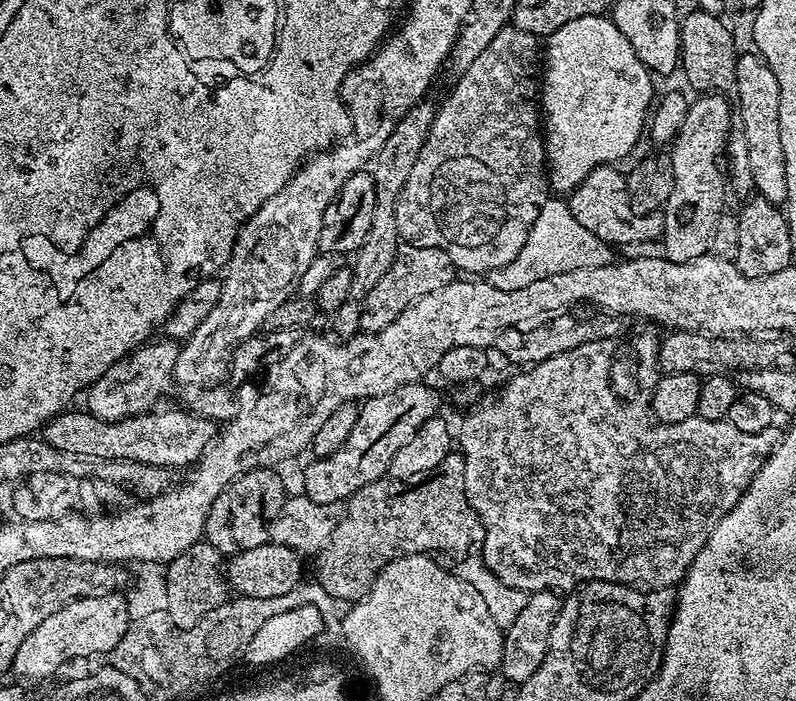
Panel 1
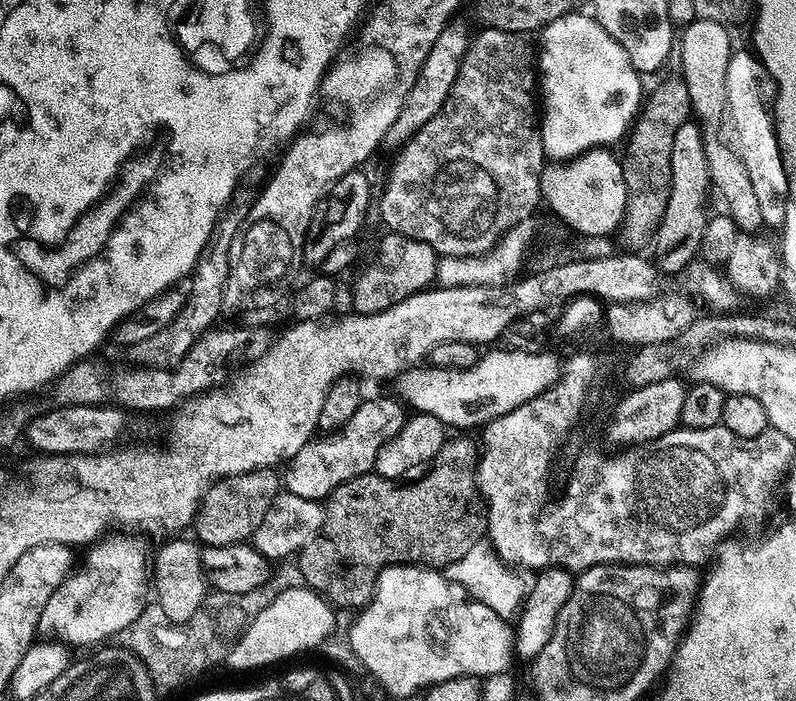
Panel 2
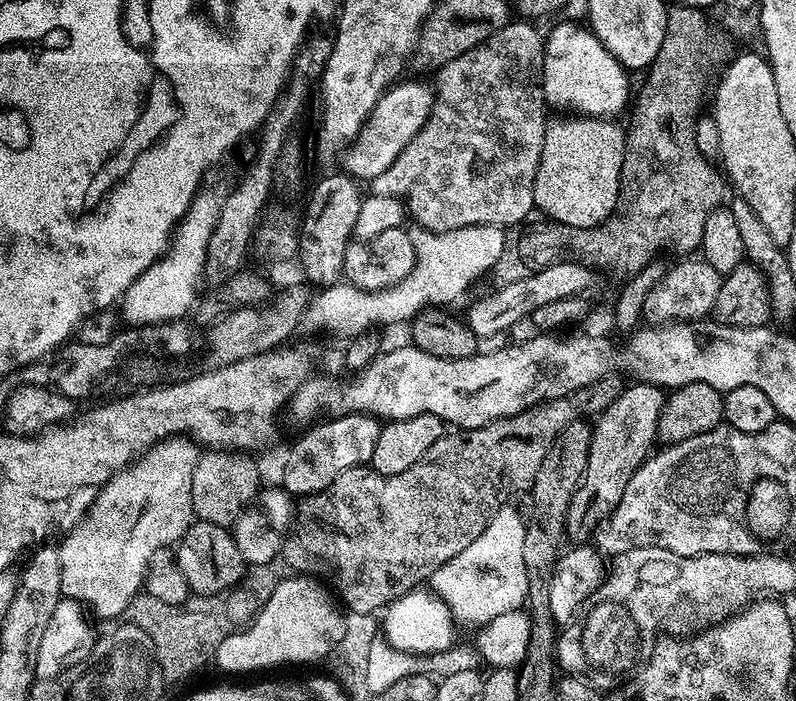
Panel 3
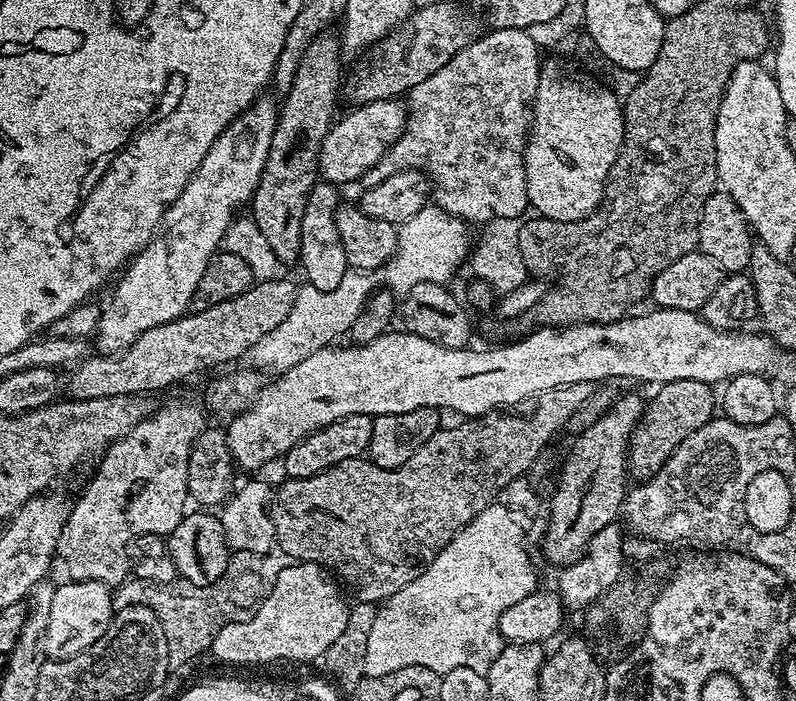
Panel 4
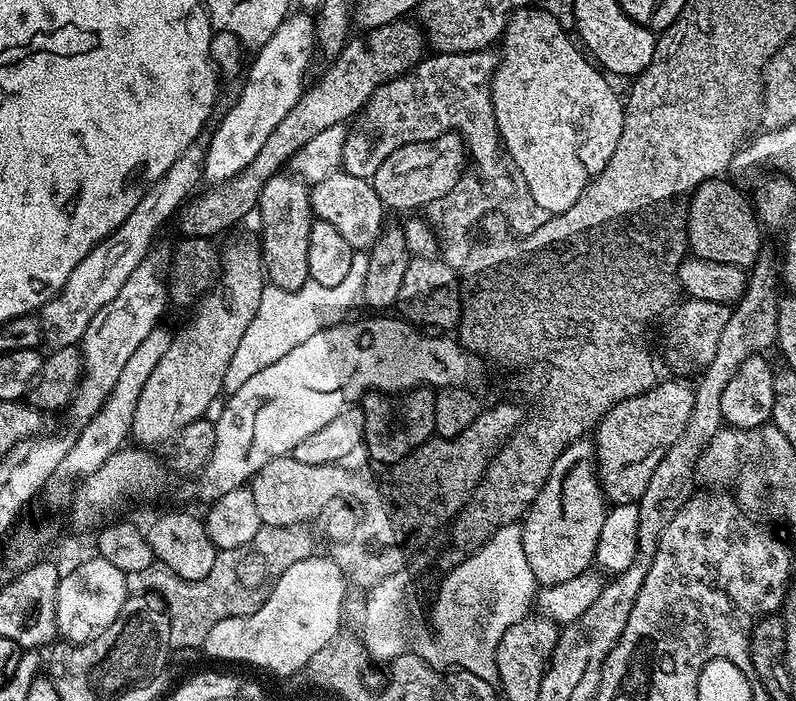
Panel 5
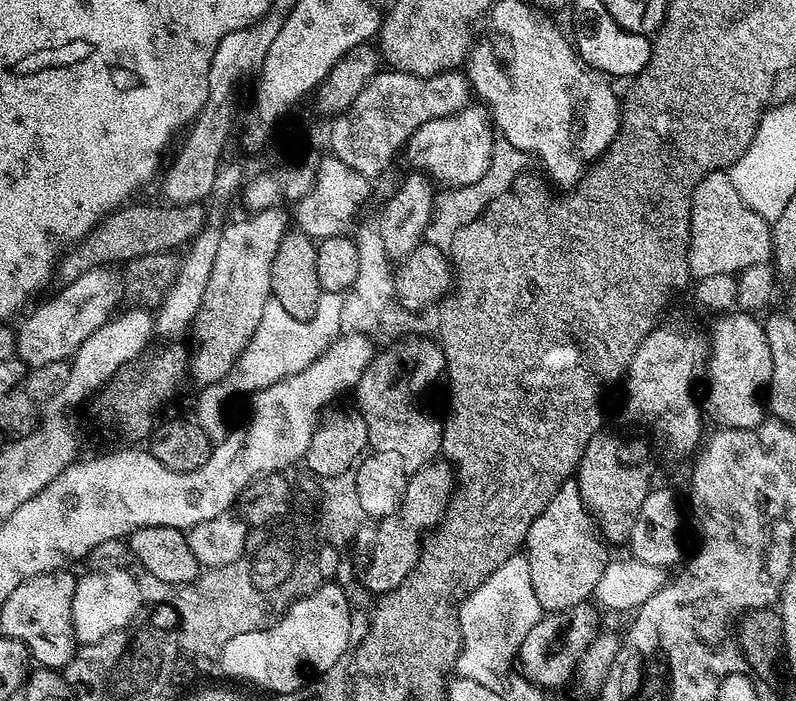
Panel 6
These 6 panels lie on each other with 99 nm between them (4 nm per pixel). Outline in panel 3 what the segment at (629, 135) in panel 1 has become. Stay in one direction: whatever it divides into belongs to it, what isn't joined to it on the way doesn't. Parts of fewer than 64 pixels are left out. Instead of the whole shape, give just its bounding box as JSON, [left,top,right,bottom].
[542,23,630,118]

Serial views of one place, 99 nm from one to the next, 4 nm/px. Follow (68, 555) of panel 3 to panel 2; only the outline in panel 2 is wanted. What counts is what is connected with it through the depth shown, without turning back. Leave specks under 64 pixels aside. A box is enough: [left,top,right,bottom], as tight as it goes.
[39,534,150,646]

